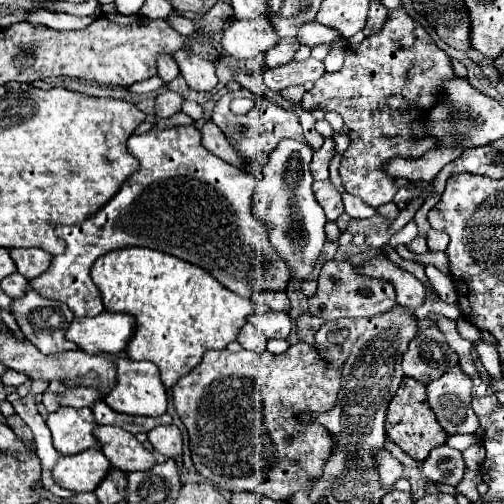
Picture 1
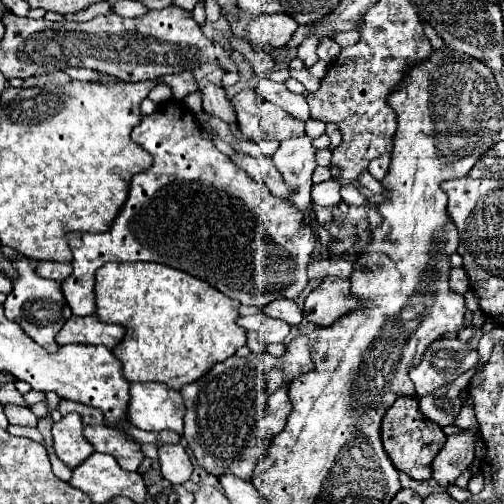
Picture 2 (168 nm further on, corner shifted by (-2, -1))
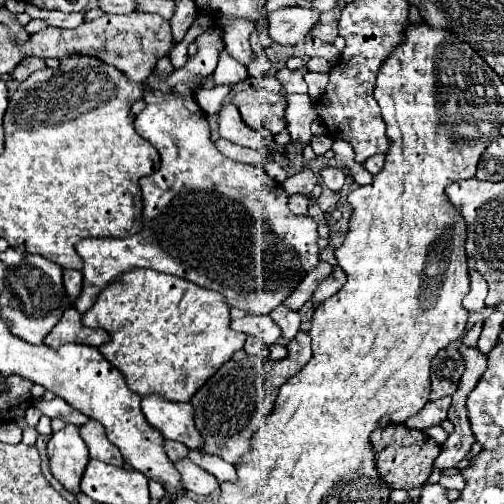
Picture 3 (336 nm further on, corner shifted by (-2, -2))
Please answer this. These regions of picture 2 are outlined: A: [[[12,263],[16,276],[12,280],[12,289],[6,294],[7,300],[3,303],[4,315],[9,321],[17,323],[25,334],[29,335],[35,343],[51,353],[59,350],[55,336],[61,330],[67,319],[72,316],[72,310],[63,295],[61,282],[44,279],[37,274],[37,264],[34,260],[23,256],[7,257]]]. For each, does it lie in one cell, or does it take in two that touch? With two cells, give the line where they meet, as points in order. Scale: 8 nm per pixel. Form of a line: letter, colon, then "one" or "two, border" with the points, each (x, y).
A: one

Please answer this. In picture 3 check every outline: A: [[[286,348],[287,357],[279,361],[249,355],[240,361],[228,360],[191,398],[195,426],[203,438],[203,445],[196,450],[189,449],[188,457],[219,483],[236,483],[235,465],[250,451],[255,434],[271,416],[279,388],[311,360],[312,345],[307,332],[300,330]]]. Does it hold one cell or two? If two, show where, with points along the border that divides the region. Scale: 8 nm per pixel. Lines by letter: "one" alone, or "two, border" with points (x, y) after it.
A: two, border (197, 450), (218, 455), (234, 465)

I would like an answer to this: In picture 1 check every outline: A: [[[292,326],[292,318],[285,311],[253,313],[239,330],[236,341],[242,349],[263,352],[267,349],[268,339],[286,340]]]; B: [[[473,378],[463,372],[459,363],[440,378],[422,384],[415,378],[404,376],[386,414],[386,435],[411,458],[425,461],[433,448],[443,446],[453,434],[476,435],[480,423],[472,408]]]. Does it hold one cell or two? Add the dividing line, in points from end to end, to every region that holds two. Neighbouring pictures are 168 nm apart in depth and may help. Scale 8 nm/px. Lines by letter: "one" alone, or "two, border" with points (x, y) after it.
A: two, border (247, 321), (258, 329), (267, 339)
B: two, border (426, 385), (428, 405), (436, 421), (448, 435)

